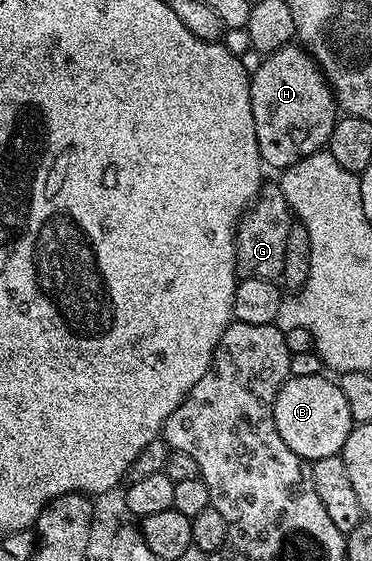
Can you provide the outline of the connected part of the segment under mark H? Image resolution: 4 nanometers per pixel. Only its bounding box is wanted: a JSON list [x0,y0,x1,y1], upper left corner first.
[251,44,337,168]

